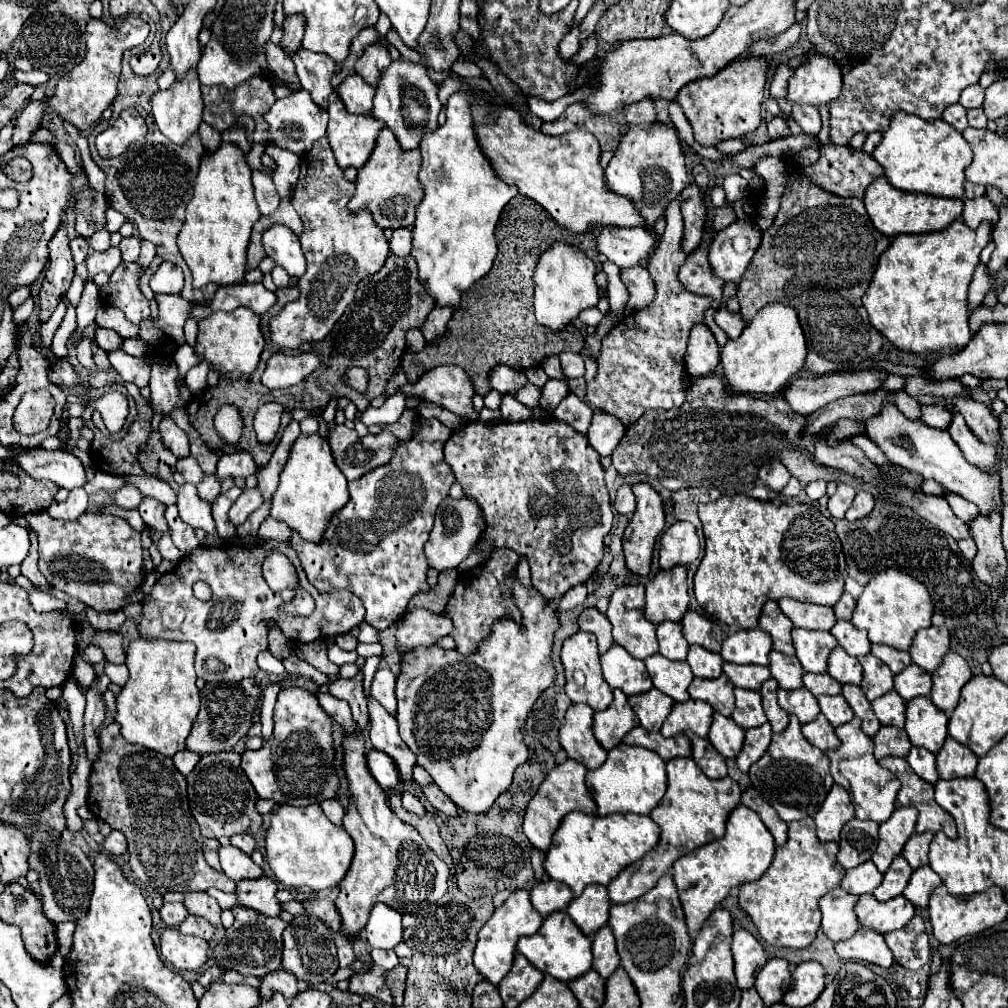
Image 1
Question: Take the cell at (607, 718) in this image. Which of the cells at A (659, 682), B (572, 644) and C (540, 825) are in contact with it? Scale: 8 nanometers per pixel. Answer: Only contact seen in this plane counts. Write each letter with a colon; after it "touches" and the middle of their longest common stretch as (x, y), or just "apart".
A: apart
B: touches (609, 705)
C: apart

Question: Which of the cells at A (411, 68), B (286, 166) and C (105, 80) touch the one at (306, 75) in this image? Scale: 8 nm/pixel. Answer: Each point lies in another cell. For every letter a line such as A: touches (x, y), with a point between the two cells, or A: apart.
A: apart
B: apart
C: apart

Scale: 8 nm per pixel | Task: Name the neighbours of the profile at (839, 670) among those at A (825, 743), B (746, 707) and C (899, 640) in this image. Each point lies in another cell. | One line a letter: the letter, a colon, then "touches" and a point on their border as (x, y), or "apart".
A: apart
B: apart
C: apart

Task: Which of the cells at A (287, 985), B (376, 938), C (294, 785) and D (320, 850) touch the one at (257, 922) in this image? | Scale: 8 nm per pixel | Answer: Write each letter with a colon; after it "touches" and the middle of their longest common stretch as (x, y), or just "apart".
A: touches (270, 972)
B: apart
C: apart
D: apart

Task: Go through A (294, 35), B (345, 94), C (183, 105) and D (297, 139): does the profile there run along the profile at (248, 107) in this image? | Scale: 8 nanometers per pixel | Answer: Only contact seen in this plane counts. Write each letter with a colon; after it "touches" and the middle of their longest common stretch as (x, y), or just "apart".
A: apart
B: apart
C: touches (202, 103)
D: touches (267, 123)

